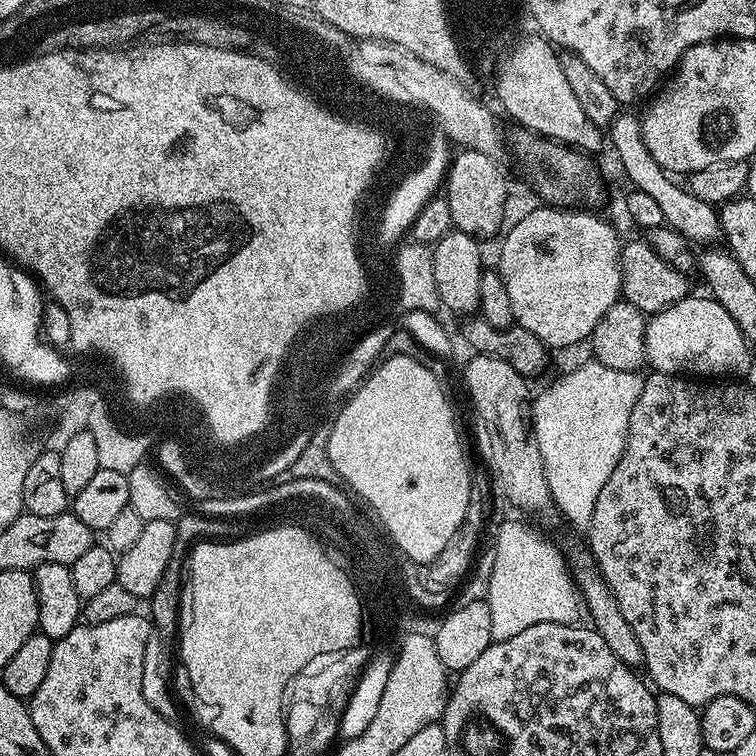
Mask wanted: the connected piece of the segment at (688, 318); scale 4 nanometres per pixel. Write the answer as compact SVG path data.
M689 294L666 310L647 317L644 359L658 372L691 374L696 378L744 378L752 368L752 352L748 349L751 348L750 341L744 337L742 330L738 330L734 318L726 314L726 310L718 301L704 296Z

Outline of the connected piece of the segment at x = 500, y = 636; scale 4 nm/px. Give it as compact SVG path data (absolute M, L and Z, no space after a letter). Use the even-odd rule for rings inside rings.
M504 520L496 532L496 545L491 545L494 554L494 570L490 574L490 586L486 597L490 606L490 634L493 641L514 638L535 624L571 624L582 612L582 601L573 581L569 565L564 565L564 556L548 540L543 540L534 529L520 520Z

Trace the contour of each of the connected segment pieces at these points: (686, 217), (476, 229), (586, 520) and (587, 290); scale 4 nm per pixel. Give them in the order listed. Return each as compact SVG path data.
M621 111L614 118L614 122L608 125L606 129L607 139L610 141L610 148L616 151L616 156L620 159L620 164L624 167L624 172L628 175L628 180L632 183L631 187L635 191L642 194L650 194L658 201L658 206L664 215L664 222L667 227L672 228L678 234L682 234L689 242L693 242L698 246L712 246L721 239L722 233L720 230L720 213L713 205L702 202L702 198L698 198L688 191L687 187L675 184L675 179L670 178L669 173L665 172L662 166L658 166L658 162L654 162L654 154L650 154L650 150L646 148L646 138L642 138L642 130L640 129L640 116L634 114L631 116L631 111Z
M473 148L457 151L451 157L446 177L446 195L450 202L450 218L455 231L477 238L492 236L496 231L501 231L504 207L508 204L508 184L496 163L493 157L478 154L478 150Z
M588 358L585 364L566 373L561 380L554 381L540 397L532 400L532 429L542 454L553 505L558 512L560 508L561 514L580 530L590 526L590 518L594 518L594 502L598 502L598 494L602 494L606 478L614 474L614 466L618 466L622 458L628 437L630 410L634 410L634 402L638 402L643 385L644 376L640 372L610 370L610 366L602 366L595 358Z
M539 206L533 212L528 212L508 233L503 233L504 241L500 244L500 265L498 271L502 282L505 283L506 291L510 294L511 305L513 306L513 318L517 325L530 330L532 334L536 334L541 342L546 344L549 349L555 348L572 348L575 344L580 344L591 337L594 326L598 326L598 322L602 318L602 314L606 314L606 310L610 310L610 306L614 306L617 300L621 299L622 293L620 290L620 249L622 247L622 239L603 220L600 216L595 216L594 213L588 212L592 210L581 210L575 208L557 208L555 206Z

